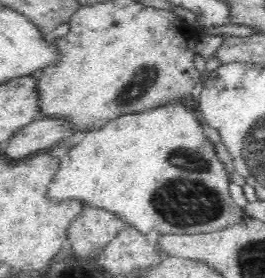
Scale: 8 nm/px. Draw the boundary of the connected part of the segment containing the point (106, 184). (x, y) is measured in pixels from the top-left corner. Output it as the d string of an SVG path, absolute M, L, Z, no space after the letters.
M190 99L172 101L168 104L146 109L144 113L122 115L122 117L116 117L116 119L111 119L100 124L97 128L88 129L84 139L61 158L58 171L52 183L50 183L50 187L48 187L50 200L66 200L68 197L84 199L84 205L104 207L108 211L118 213L127 225L133 225L138 228L138 231L146 234L149 234L150 231L154 231L154 229L164 235L172 233L178 235L203 233L218 231L218 229L230 227L232 223L238 223L238 219L242 219L242 217L245 216L245 212L232 200L231 191L229 190L231 176L224 168L224 163L216 156L215 143L210 142L203 133L204 124L200 118L200 112L197 107L190 102Z

